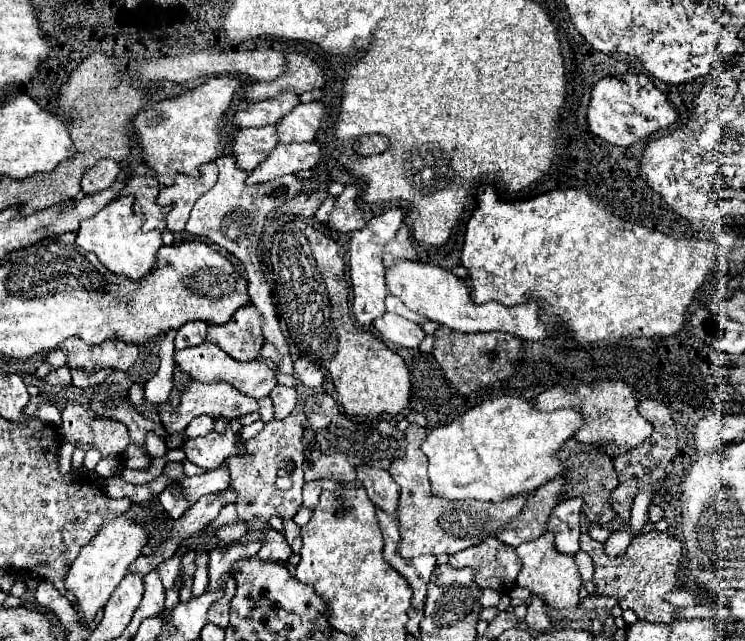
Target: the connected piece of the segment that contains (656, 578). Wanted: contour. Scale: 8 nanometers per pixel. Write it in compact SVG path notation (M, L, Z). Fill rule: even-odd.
M649 531L637 535L627 551L617 557L609 557L603 549L603 543L591 539L589 535L581 535L581 549L593 559L593 583L597 595L617 597L617 605L621 609L633 609L639 619L655 621L655 623L673 623L675 607L663 601L663 595L677 587L677 571L681 561L681 543L679 539L661 533Z

